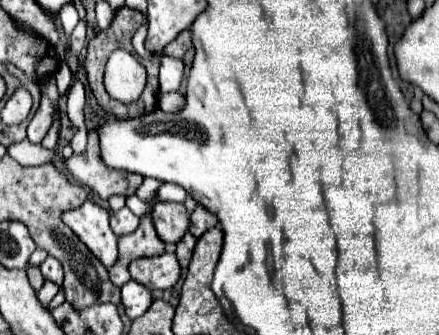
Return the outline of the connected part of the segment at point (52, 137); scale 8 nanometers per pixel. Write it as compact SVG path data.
M56 105L54 121L52 121L52 127L48 129L46 137L42 139L42 147L46 147L46 149L54 149L56 143L58 143L58 133L60 133L60 113L58 113L58 105Z

